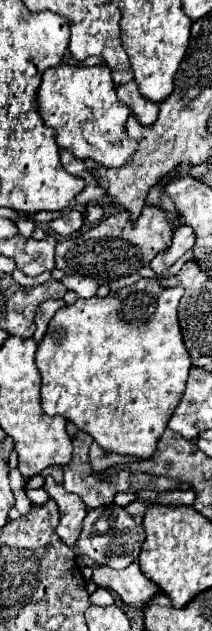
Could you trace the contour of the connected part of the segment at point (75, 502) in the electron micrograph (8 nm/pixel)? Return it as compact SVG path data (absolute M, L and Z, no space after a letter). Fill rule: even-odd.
M50 475L46 477L46 493L56 499L58 507L60 507L60 523L56 527L56 533L58 537L62 539L64 545L68 547L74 547L76 545L76 539L82 531L82 521L88 513L88 507L84 505L84 501L76 495L76 493L70 493L66 491L62 485L58 485Z

